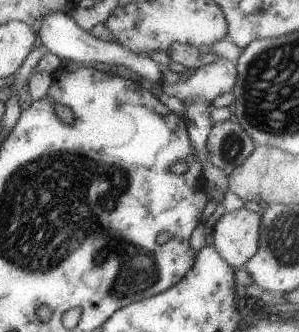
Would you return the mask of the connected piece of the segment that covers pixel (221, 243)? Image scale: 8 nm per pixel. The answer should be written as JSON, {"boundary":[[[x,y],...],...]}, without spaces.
{"boundary":[[[246,207],[224,213],[219,221],[214,224],[212,231],[212,240],[214,248],[220,253],[220,256],[234,270],[241,269],[256,254],[259,245],[261,212],[255,213]]]}

